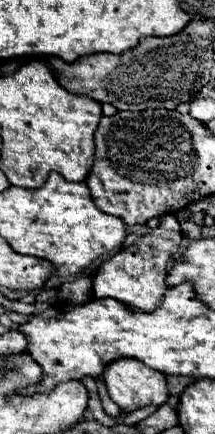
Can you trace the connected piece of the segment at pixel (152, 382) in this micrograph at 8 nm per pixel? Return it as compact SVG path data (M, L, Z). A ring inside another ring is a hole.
M122 358L112 362L106 366L104 382L110 398L124 412L134 412L144 406L162 406L170 396L166 376L138 360Z

